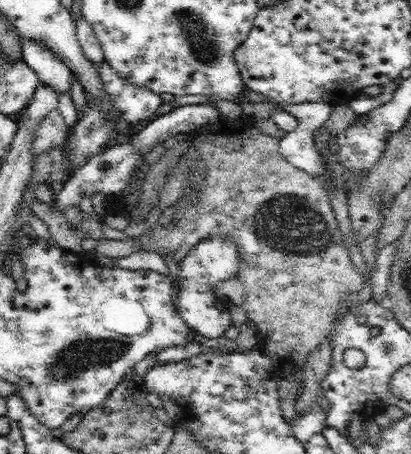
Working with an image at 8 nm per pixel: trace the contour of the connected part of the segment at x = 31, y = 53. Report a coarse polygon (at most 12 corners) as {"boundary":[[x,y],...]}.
{"boundary":[[22,39],[22,58],[43,86],[69,92],[73,75],[43,41]]}

